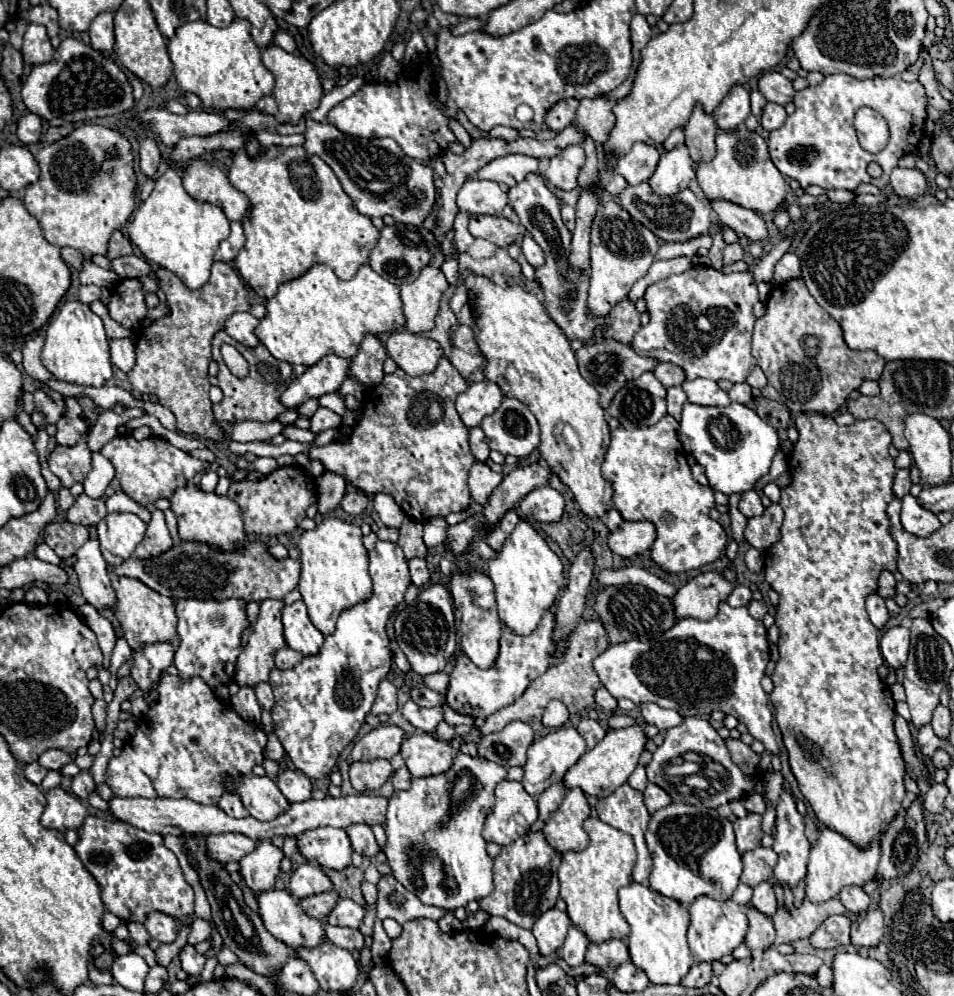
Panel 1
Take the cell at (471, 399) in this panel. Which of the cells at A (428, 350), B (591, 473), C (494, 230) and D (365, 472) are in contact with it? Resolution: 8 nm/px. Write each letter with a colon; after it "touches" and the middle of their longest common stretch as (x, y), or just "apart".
A: apart
B: touches (496, 384)
C: apart
D: touches (457, 410)

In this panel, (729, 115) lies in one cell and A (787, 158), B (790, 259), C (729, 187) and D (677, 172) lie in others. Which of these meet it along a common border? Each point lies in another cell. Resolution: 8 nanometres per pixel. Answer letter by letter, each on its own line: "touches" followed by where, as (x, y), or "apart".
A: apart
B: apart
C: touches (732, 131)
D: apart

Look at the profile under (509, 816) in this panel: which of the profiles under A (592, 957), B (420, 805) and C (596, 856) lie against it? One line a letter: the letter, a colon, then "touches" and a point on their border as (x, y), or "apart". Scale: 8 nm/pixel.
A: apart
B: touches (491, 810)
C: apart

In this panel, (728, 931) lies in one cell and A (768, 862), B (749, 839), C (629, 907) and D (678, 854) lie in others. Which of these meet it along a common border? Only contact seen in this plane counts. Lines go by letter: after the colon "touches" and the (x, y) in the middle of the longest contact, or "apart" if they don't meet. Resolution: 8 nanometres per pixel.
A: apart
B: apart
C: touches (686, 934)
D: touches (709, 897)

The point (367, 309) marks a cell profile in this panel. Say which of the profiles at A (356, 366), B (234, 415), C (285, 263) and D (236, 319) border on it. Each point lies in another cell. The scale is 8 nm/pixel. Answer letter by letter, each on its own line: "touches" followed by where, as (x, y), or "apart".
A: touches (362, 341)
B: touches (271, 353)
C: touches (311, 267)
D: touches (255, 333)

